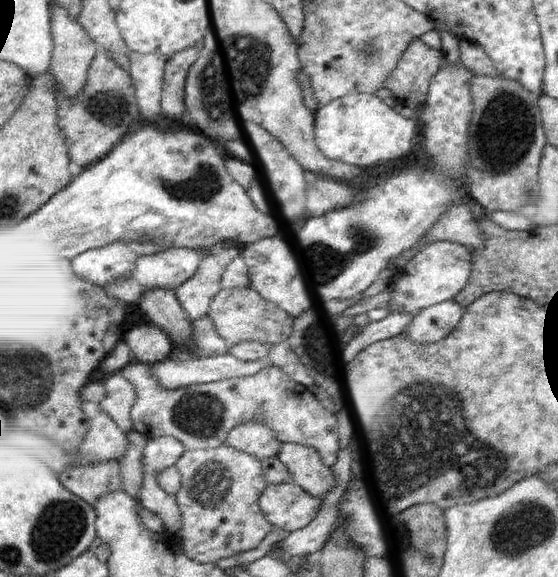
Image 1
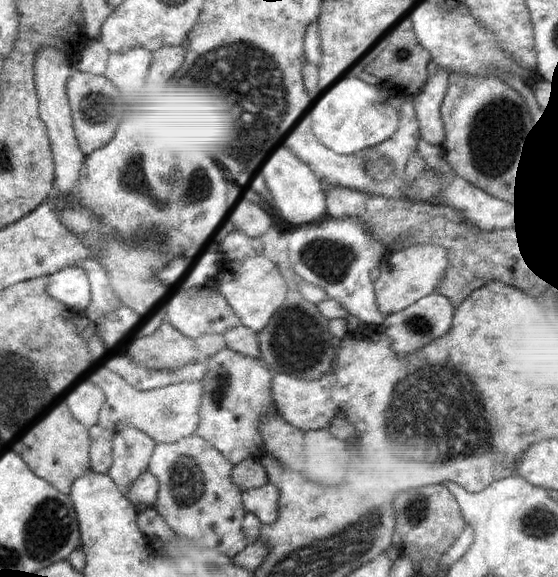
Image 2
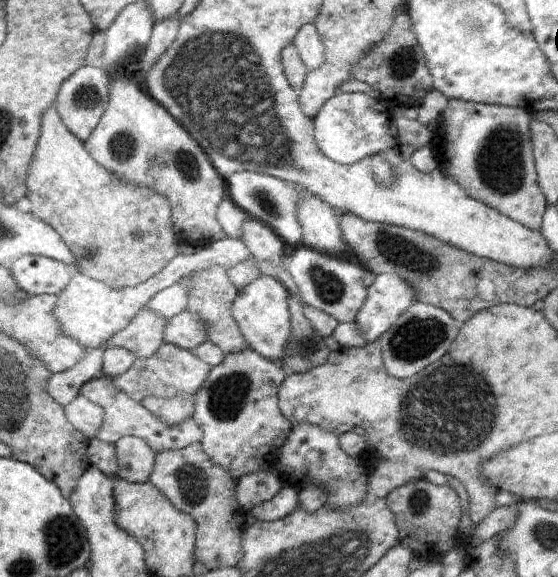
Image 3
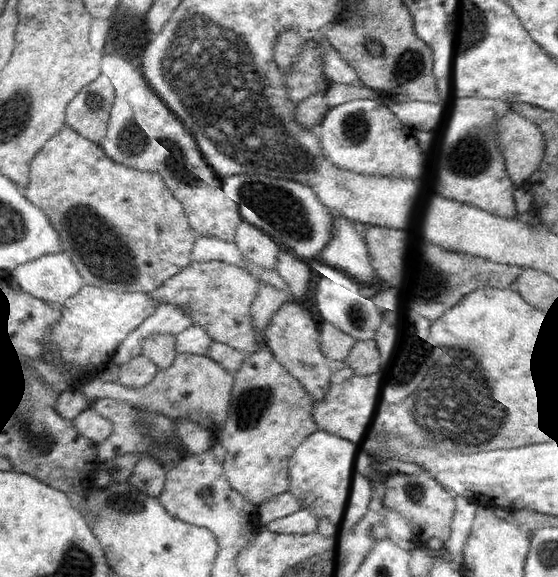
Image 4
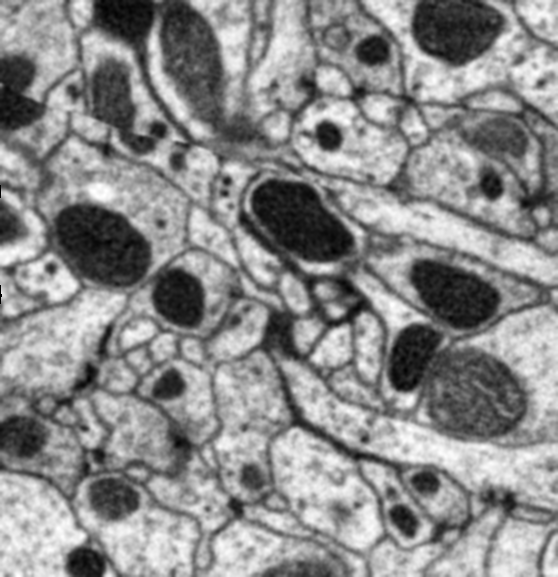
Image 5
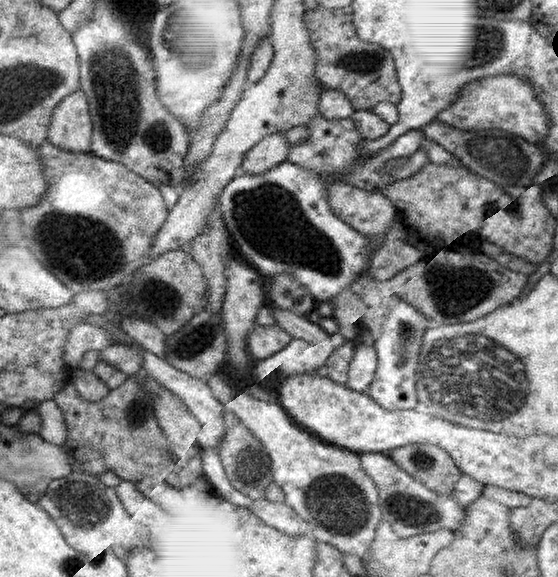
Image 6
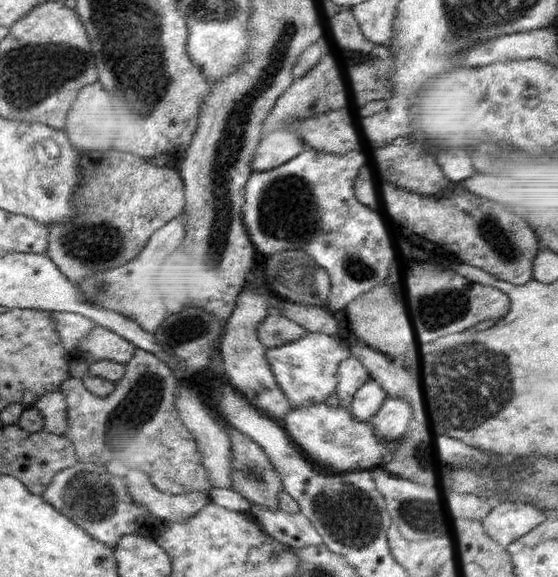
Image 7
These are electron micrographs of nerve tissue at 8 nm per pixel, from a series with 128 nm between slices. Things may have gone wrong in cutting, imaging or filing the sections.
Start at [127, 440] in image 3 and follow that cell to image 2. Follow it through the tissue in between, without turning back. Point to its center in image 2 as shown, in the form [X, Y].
[132, 450]

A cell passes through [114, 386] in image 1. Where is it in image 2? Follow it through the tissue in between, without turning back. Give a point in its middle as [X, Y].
[85, 402]

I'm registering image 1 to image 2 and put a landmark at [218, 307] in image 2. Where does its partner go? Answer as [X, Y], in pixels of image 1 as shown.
[248, 313]

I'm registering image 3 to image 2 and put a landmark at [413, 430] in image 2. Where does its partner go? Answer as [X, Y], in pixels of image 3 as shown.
[420, 437]

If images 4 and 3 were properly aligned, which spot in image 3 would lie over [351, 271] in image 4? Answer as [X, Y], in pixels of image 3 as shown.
[336, 267]

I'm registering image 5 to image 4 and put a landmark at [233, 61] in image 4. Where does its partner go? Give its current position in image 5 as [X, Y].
[223, 63]

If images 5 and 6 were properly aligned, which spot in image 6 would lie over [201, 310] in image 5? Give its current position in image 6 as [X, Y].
[179, 314]

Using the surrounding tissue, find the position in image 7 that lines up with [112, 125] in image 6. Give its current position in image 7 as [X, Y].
[131, 110]

